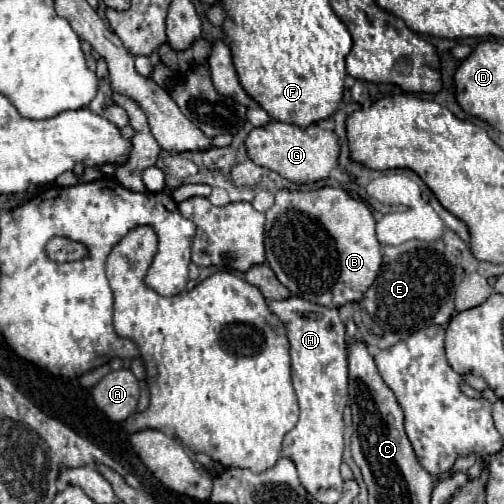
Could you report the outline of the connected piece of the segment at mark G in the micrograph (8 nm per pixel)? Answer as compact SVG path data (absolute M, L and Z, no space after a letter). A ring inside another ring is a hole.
M270 122L266 128L254 128L246 138L246 150L254 164L278 172L282 178L294 184L310 184L326 180L334 168L338 168L340 142L338 136L328 130L312 124L308 128L298 128L284 122Z

